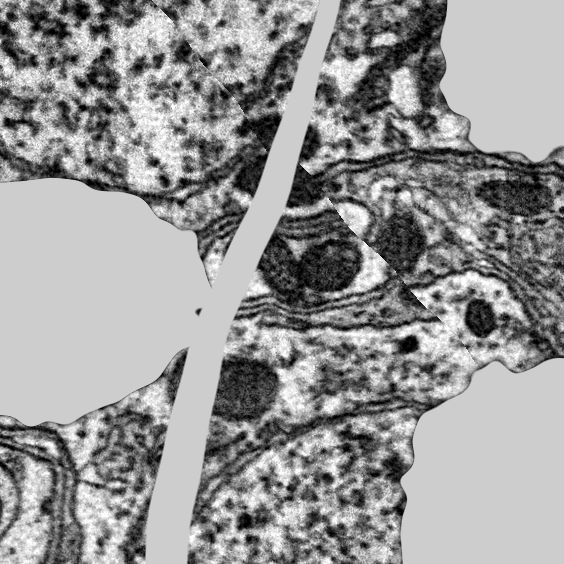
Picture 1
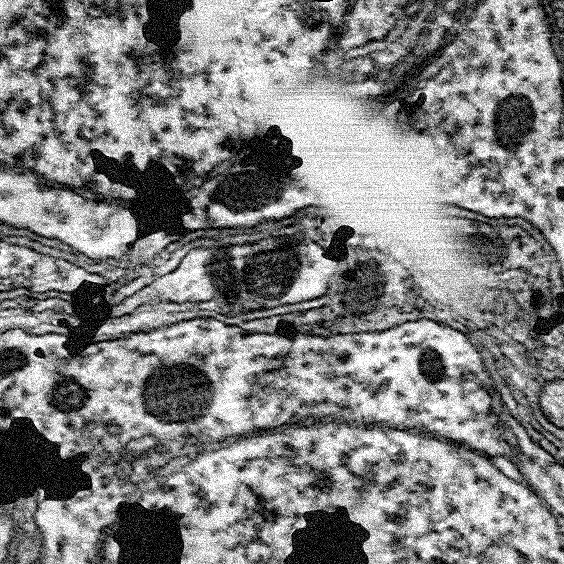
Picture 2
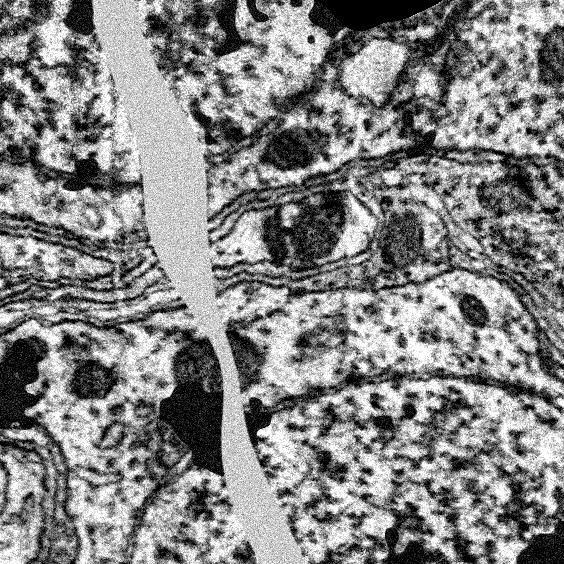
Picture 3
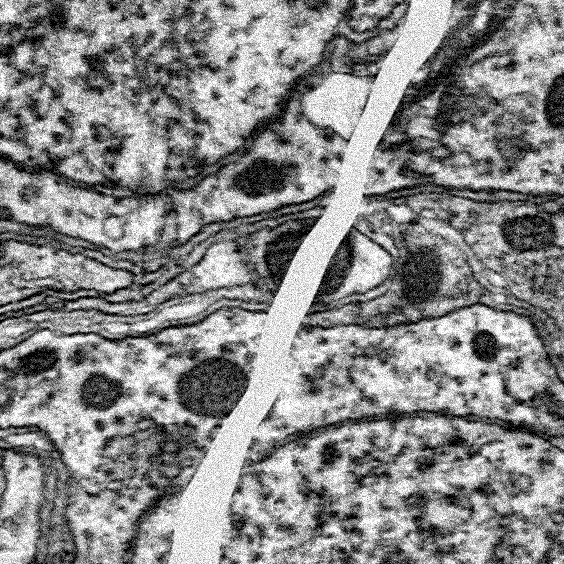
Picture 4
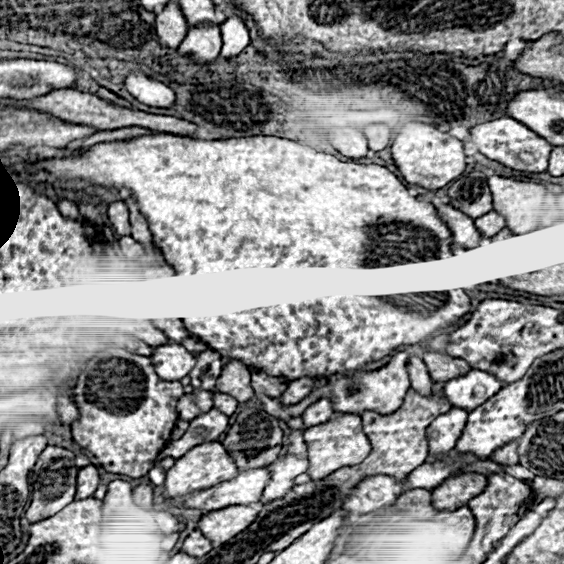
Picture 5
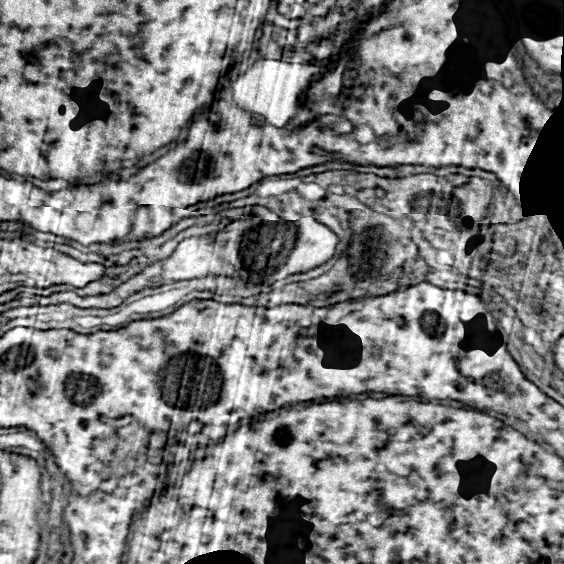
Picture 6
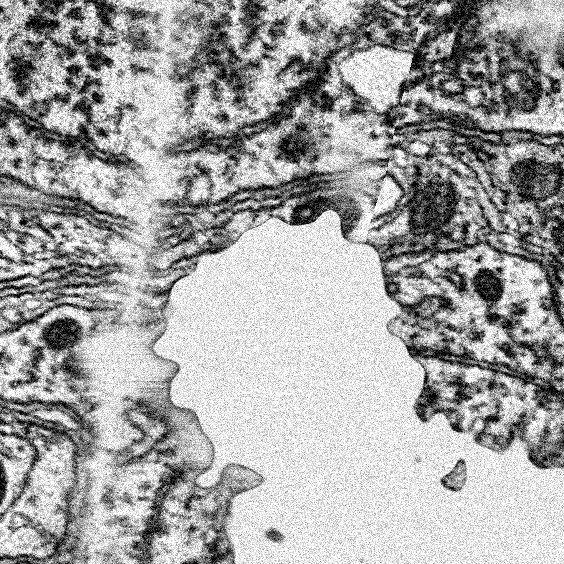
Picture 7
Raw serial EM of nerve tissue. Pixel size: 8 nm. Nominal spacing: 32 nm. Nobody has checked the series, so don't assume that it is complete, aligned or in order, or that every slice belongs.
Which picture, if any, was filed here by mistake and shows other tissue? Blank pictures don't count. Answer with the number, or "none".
5

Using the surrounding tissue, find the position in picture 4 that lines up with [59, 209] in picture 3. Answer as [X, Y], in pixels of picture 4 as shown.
[79, 220]

